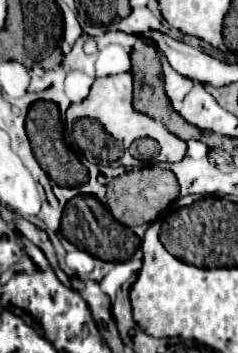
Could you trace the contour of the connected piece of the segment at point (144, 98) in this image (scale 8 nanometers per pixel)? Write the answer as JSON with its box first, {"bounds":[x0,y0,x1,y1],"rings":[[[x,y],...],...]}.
{"bounds":[131,45,201,141],"rings":[[[139,45],[131,51],[131,73],[133,73],[133,79],[135,83],[141,83],[141,89],[135,93],[135,109],[153,117],[155,121],[161,121],[173,135],[177,135],[179,139],[183,141],[189,141],[189,139],[201,139],[201,133],[199,129],[191,129],[191,125],[171,107],[171,101],[169,97],[165,95],[165,89],[163,89],[163,71],[161,71],[161,61],[159,61],[159,51],[155,45]]]}

